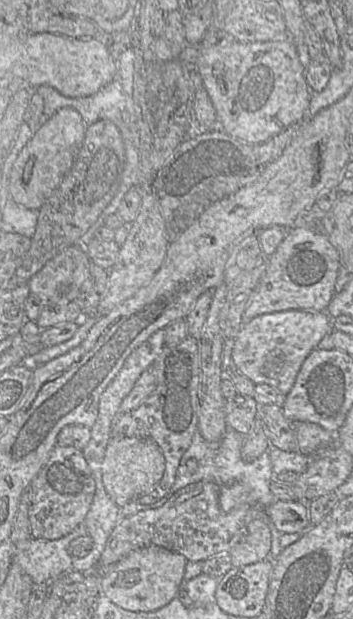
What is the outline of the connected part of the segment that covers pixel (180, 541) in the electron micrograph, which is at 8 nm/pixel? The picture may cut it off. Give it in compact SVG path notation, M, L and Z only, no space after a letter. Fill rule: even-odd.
M214 481L191 483L174 493L169 493L158 502L148 505L131 516L123 516L108 537L97 566L115 564L129 553L149 546L159 546L184 556L188 561L203 562L215 555L229 553L242 540L247 532L247 525L252 520L252 508L249 505L238 505L232 510L223 511L219 505L221 484Z

